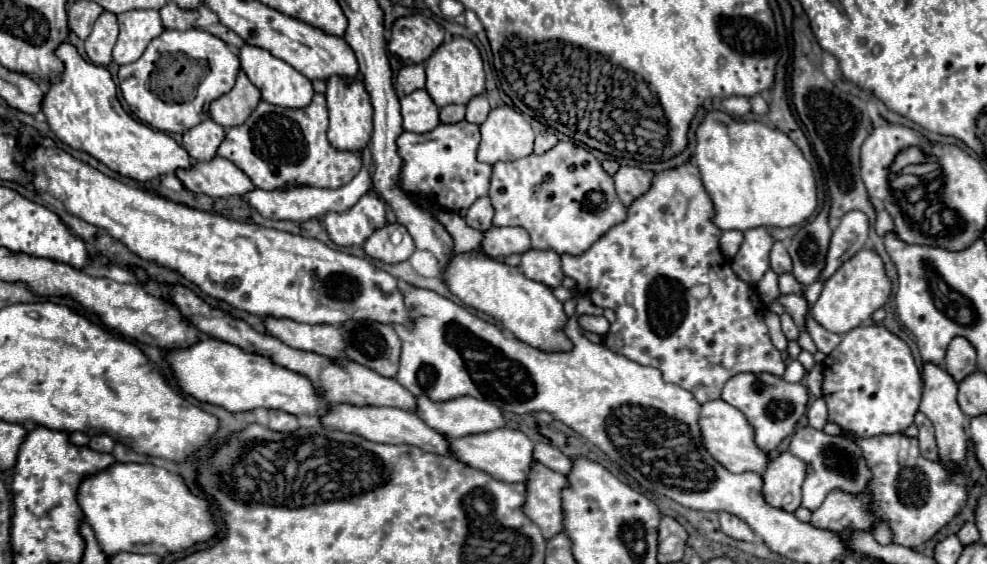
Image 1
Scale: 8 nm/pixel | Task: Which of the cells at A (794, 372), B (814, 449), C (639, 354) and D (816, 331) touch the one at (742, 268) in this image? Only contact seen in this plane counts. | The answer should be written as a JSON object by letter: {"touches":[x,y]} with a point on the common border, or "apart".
{"A":"apart","B":"apart","C":{"touches":[738,276]},"D":"apart"}

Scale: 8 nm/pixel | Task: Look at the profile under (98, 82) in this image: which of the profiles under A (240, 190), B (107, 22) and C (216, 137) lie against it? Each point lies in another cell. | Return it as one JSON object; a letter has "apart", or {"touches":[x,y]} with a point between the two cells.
{"A":{"touches":[184,168]},"B":{"touches":[96,64]},"C":{"touches":[187,152]}}

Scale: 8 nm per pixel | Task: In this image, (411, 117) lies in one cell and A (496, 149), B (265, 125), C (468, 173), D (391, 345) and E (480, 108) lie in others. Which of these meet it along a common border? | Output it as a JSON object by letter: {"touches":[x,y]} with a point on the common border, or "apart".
{"A":"apart","B":"apart","C":{"touches":[422,132]},"D":"apart","E":"apart"}

